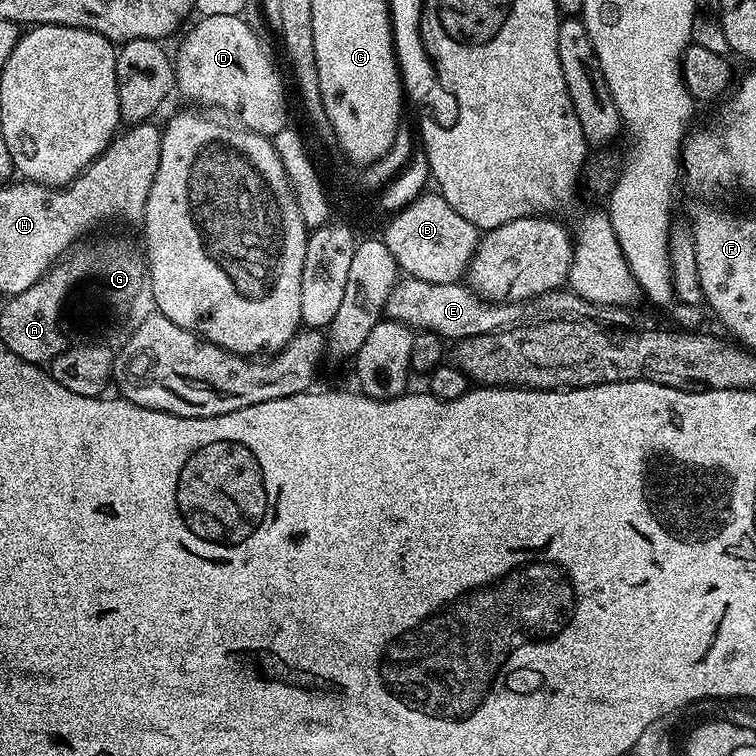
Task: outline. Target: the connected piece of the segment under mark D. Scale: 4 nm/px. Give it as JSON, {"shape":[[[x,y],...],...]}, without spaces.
{"shape":[[[200,16],[197,24],[183,33],[184,41],[180,49],[174,52],[174,88],[188,100],[196,104],[205,104],[208,108],[225,108],[237,116],[237,121],[251,132],[266,137],[274,137],[289,123],[288,104],[284,101],[284,84],[276,73],[270,57],[260,45],[261,37],[252,31],[240,16]]]}

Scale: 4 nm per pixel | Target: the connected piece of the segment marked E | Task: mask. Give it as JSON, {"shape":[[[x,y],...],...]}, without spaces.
{"shape":[[[404,278],[392,288],[386,316],[413,330],[437,332],[445,341],[455,342],[474,338],[478,334],[517,328],[519,324],[530,324],[538,320],[590,320],[597,315],[595,312],[598,312],[597,305],[582,299],[571,290],[547,292],[522,304],[496,304],[492,300],[483,300],[464,282],[439,284]]]}

